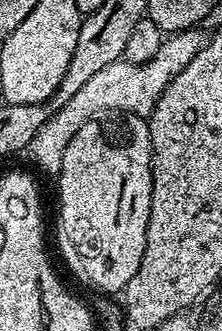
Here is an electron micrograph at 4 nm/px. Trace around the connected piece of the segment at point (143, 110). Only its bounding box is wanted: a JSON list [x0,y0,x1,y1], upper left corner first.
[30,29,205,177]

